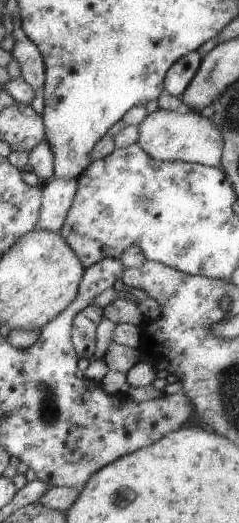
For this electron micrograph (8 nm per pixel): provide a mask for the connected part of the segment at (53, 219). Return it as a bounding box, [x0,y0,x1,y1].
[36,178,79,232]

